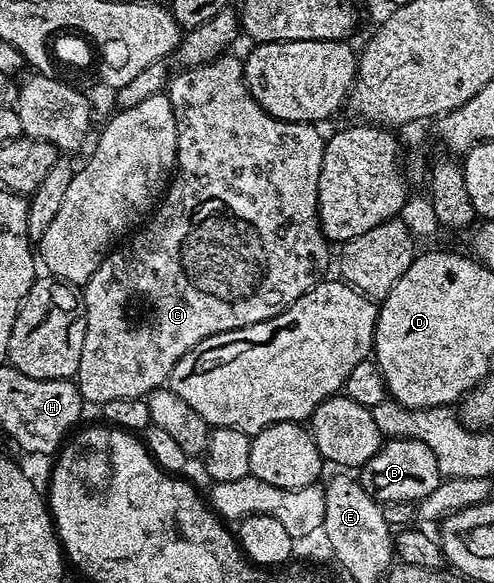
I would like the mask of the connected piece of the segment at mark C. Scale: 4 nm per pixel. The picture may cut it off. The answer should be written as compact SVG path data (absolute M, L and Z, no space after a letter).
M220 56L203 66L180 69L170 79L169 97L173 104L173 116L177 120L175 173L146 225L126 244L112 250L81 290L83 307L87 313L87 331L85 345L81 347L77 385L84 403L102 404L122 398L143 398L151 391L160 389L170 379L177 360L181 360L185 352L201 344L201 340L217 336L221 332L233 332L249 324L261 324L261 320L269 320L285 312L285 308L289 308L298 298L305 296L305 292L309 292L319 283L326 275L323 273L330 262L332 265L332 243L319 227L319 181L323 171L324 135L319 135L320 127L310 122L286 122L271 116L251 95L251 89L243 79L243 62L231 57Z

